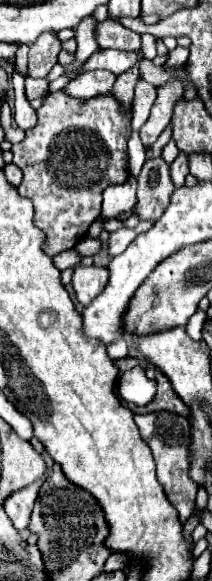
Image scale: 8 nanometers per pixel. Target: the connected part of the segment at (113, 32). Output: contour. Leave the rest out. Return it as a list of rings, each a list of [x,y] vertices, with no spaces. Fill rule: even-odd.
[[[104,20],[96,24],[96,42],[98,48],[116,48],[116,50],[140,50],[140,34],[124,28],[114,20]]]

